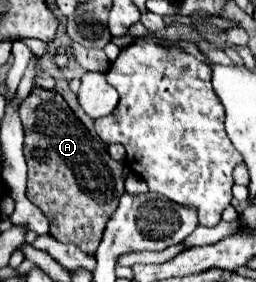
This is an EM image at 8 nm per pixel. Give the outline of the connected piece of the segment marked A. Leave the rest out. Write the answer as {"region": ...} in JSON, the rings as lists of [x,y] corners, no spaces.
{"region":[[[34,88],[30,96],[20,104],[20,120],[26,136],[24,156],[28,164],[28,200],[50,218],[50,236],[64,244],[76,244],[86,254],[94,256],[106,222],[116,210],[118,198],[124,194],[126,166],[122,162],[114,162],[110,154],[106,154],[106,146],[86,130],[86,126],[78,120],[78,116],[70,110],[58,92]]]}

